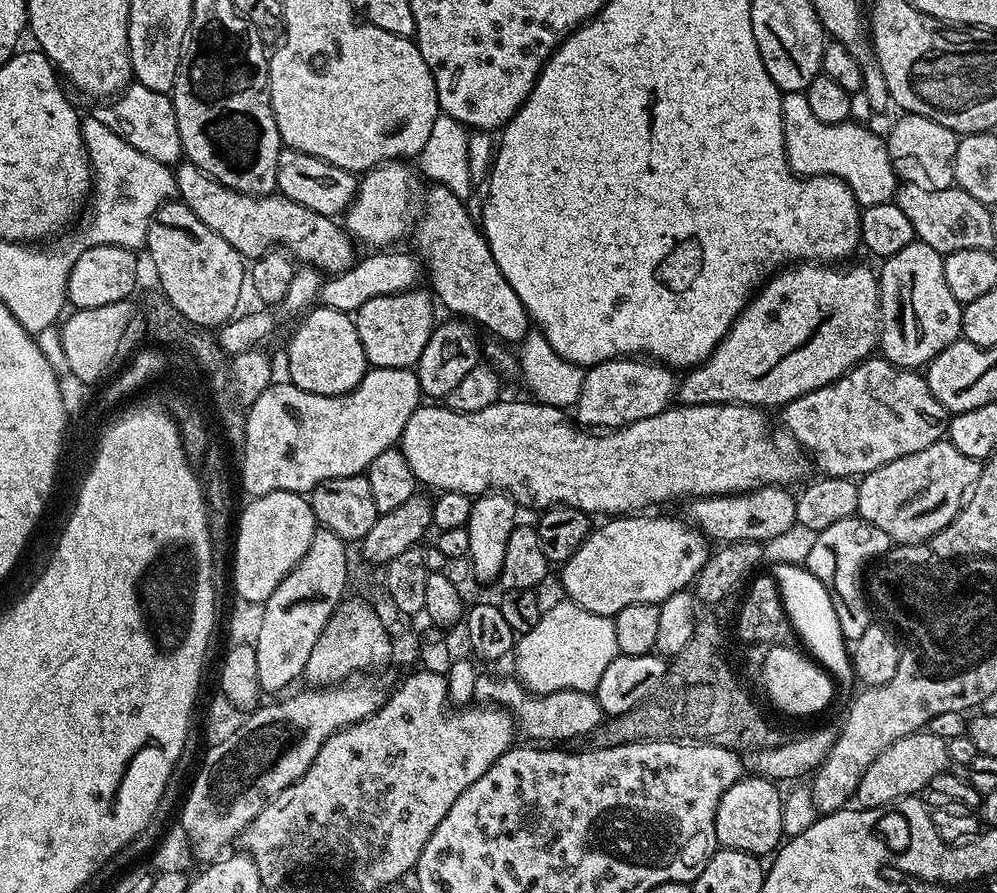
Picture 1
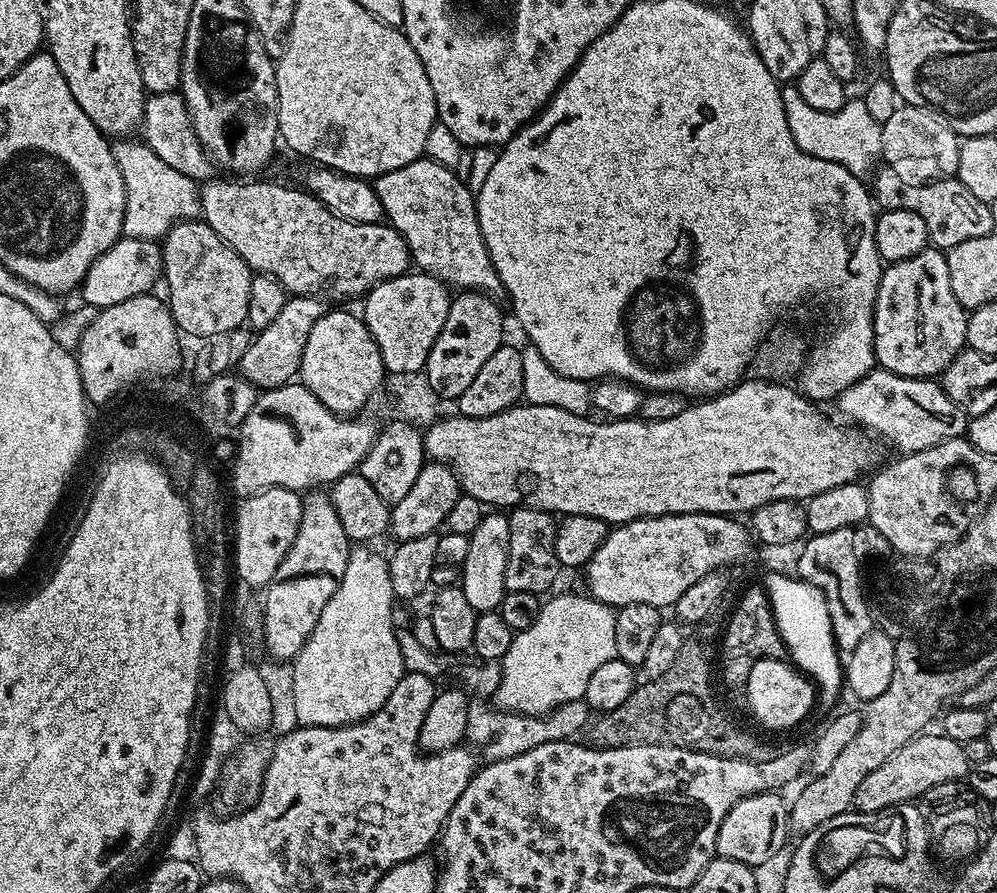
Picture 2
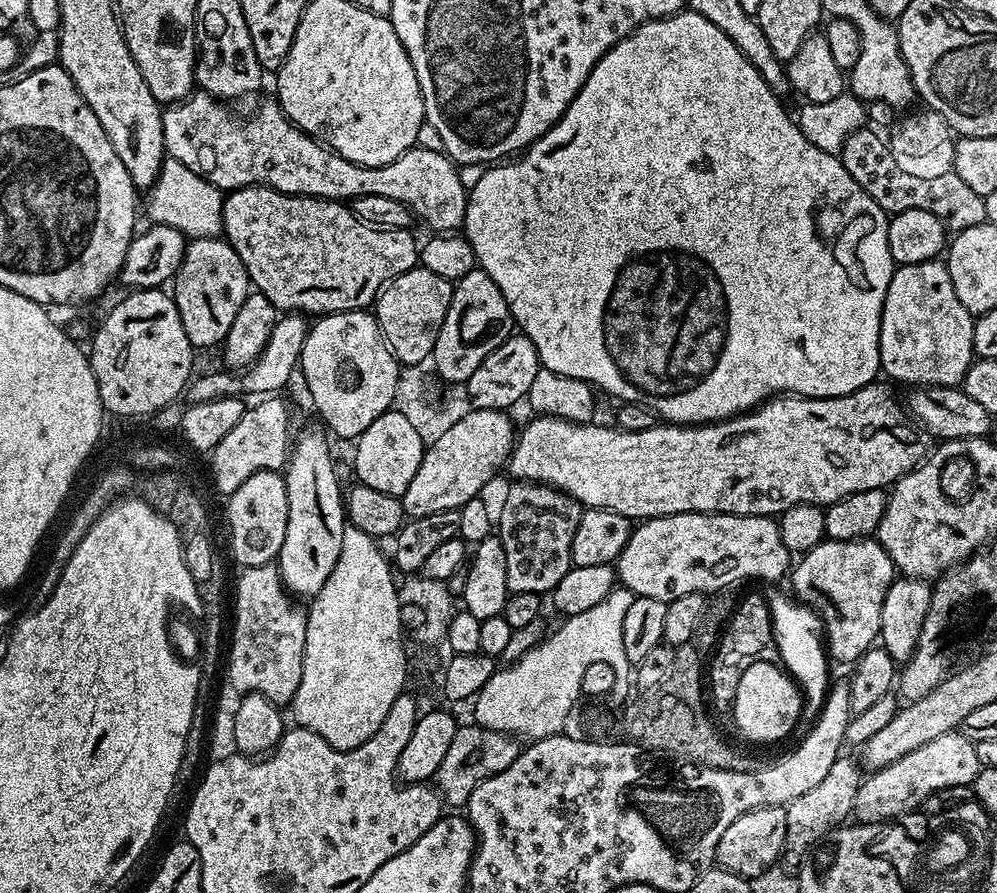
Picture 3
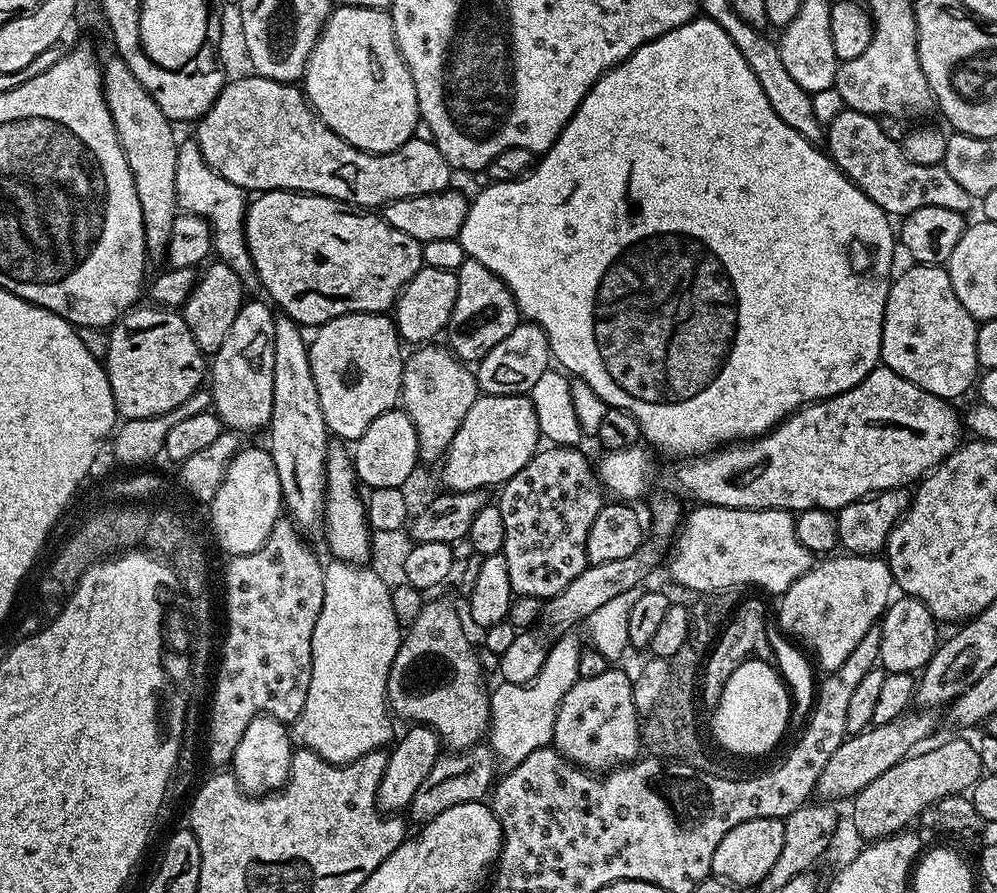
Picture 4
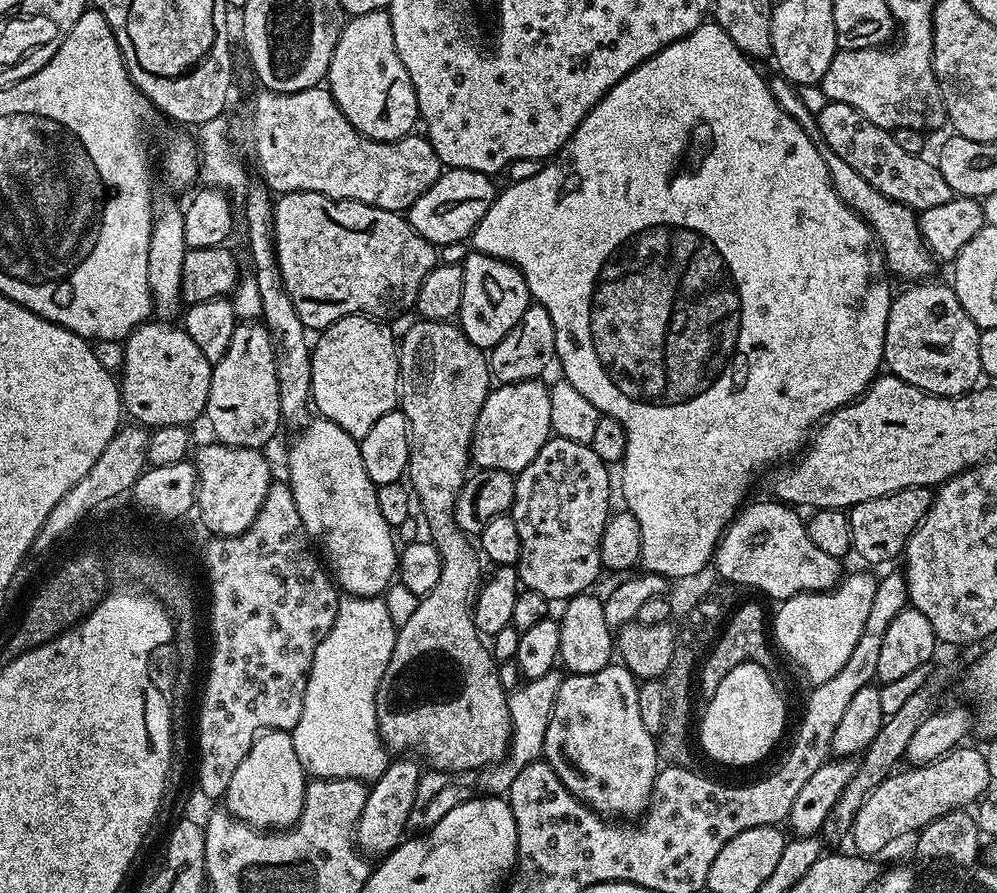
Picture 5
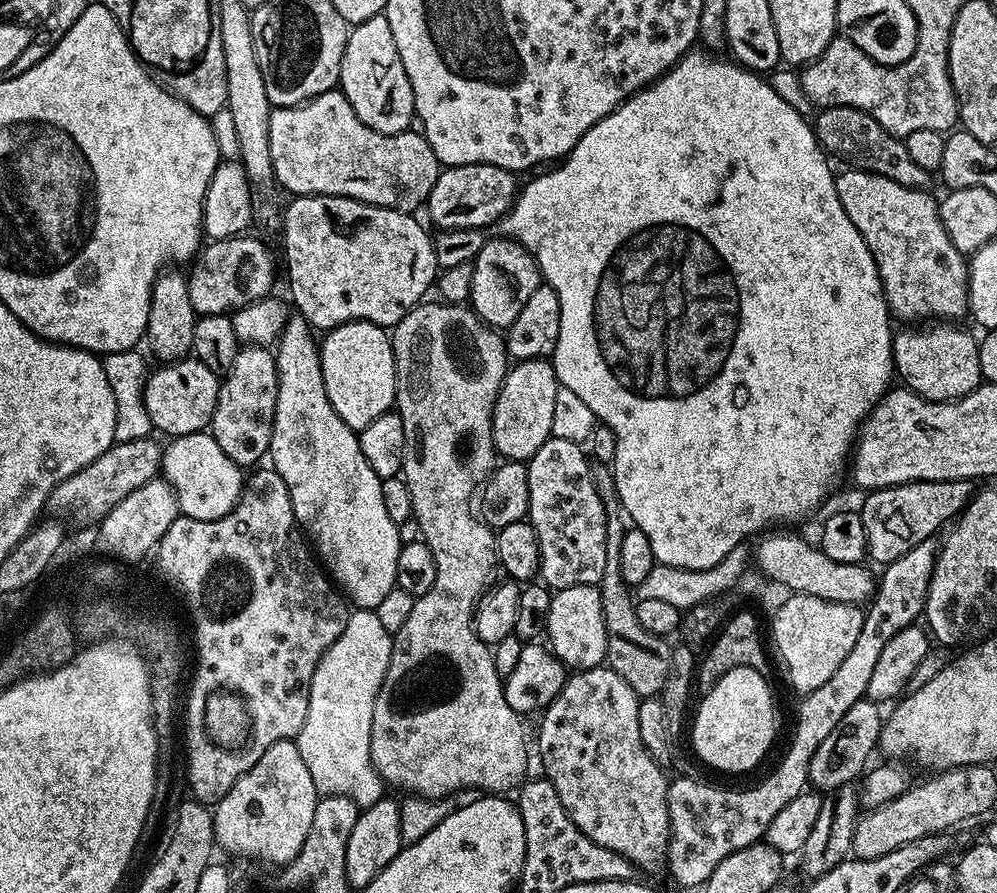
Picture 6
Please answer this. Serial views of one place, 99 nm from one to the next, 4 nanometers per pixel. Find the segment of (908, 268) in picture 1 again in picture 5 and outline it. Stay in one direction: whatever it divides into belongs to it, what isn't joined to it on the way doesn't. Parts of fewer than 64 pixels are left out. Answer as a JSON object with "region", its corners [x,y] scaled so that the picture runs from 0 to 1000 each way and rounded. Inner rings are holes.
{"region":[[[915,316],[910,319],[908,327],[898,328],[893,352],[889,361],[889,378],[887,380],[887,408],[896,421],[913,428],[913,432],[921,432],[934,443],[968,442],[980,433],[984,424],[983,402],[981,401],[981,383],[984,368],[965,347],[965,338],[961,338],[959,327],[950,317],[935,318],[936,316]]]}

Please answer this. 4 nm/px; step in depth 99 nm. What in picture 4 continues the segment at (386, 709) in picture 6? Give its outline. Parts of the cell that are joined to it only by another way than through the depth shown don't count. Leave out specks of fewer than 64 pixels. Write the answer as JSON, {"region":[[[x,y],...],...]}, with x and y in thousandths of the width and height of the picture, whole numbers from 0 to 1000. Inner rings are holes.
{"region":[[[430,383],[418,389],[414,399],[405,404],[403,419],[404,460],[408,461],[411,473],[415,473],[415,482],[419,486],[422,516],[440,516],[448,506],[455,486],[459,486],[459,477],[463,477],[463,468],[467,468],[467,459],[475,455],[479,436],[476,415],[466,404],[460,403],[452,390],[440,384]],[[437,672],[426,675],[419,697],[404,709],[401,727],[391,746],[389,756],[389,792],[398,803],[409,806],[414,812],[433,815],[441,825],[444,837],[449,840],[470,838],[482,832],[490,823],[492,791],[490,772],[485,772],[485,757],[481,754],[481,739],[469,718],[466,695],[449,676]]]}

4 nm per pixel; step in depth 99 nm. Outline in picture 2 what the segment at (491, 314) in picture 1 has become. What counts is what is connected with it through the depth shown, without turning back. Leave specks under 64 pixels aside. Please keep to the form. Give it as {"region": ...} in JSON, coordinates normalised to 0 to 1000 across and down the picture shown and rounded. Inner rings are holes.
{"region":[[[422,177],[399,190],[391,190],[387,195],[376,198],[375,209],[385,232],[388,250],[401,259],[412,290],[420,303],[431,306],[444,318],[457,325],[476,325],[494,334],[503,330],[499,302],[495,302],[495,293],[487,280],[487,271],[483,267],[483,258],[479,253],[474,212],[461,202],[454,189],[441,185],[435,179]]]}

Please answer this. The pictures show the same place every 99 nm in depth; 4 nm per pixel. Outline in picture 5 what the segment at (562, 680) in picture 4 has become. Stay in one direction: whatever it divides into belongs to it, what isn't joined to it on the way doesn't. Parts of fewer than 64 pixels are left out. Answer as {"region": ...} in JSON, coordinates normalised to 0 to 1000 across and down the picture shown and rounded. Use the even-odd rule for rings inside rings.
{"region":[[[555,750],[548,754],[544,759],[523,765],[511,778],[510,794],[512,795],[512,809],[514,810],[514,830],[510,833],[510,843],[501,856],[490,857],[476,868],[476,884],[482,890],[509,892],[512,880],[516,880],[516,871],[520,871],[523,862],[528,858],[539,854],[545,848],[548,813],[552,809],[556,782],[564,760],[563,754],[560,755],[560,753]]]}

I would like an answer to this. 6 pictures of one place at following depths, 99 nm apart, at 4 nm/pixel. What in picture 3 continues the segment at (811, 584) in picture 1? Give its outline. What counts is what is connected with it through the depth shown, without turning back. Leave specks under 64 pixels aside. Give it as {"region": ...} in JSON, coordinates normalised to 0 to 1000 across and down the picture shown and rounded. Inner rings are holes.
{"region":[[[776,661],[772,665],[769,664],[768,671],[770,682],[773,683],[774,704],[777,719],[780,721],[783,745],[797,761],[805,779],[802,802],[795,815],[795,823],[805,826],[817,811],[818,802],[826,789],[832,766],[832,760],[830,761],[831,740],[824,713],[824,700],[821,690],[810,677],[806,677],[792,667],[790,670]]]}

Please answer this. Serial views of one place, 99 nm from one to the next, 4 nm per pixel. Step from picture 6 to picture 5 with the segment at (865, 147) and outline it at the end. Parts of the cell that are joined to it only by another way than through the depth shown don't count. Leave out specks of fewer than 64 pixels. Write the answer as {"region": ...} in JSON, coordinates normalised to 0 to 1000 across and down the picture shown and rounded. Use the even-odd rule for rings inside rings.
{"region":[[[832,114],[823,125],[817,127],[819,139],[822,142],[824,155],[845,181],[857,186],[881,217],[889,217],[902,228],[908,228],[910,233],[920,239],[933,235],[933,231],[945,231],[945,226],[953,226],[957,217],[953,213],[953,204],[945,199],[945,190],[942,183],[927,179],[926,174],[918,175],[909,172],[901,159],[897,159],[895,148],[885,141],[877,141],[857,119],[849,119],[845,114]]]}

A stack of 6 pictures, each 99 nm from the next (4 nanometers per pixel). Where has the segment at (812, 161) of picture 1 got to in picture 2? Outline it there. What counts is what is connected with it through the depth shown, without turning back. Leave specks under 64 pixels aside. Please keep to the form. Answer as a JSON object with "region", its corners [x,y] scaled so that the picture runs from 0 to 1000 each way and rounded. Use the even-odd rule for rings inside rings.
{"region":[[[790,96],[784,102],[784,119],[788,123],[792,150],[796,150],[796,159],[800,159],[808,172],[828,177],[828,181],[841,181],[841,186],[849,186],[853,195],[864,199],[870,198],[884,183],[885,143],[869,124],[866,110],[848,111],[845,123],[816,123],[816,119],[810,118],[804,111],[804,105],[800,105],[798,97]]]}

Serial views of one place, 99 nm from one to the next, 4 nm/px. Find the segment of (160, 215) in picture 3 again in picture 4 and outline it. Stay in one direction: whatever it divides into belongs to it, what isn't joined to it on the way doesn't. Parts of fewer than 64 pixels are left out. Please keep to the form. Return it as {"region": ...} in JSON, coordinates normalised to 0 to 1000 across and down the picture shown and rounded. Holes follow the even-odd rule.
{"region":[[[196,156],[182,160],[177,167],[179,190],[177,191],[177,227],[185,237],[196,242],[204,242],[213,259],[213,277],[220,295],[231,298],[235,307],[245,318],[246,324],[258,321],[257,299],[251,289],[251,280],[247,271],[245,245],[249,239],[251,227],[246,212],[235,208],[235,204],[227,204],[223,195],[219,195],[209,185],[207,177],[203,177],[201,166]]]}

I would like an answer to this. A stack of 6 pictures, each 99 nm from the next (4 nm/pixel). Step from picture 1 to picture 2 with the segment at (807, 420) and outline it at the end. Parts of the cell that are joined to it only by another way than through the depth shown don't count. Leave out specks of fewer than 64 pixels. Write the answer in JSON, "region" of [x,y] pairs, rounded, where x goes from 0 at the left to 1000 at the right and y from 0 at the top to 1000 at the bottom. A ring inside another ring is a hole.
{"region":[[[882,410],[868,419],[864,426],[857,428],[849,437],[845,437],[837,448],[837,455],[848,466],[846,469],[852,476],[866,482],[868,485],[880,488],[888,493],[895,502],[900,502],[900,507],[910,508],[913,506],[924,506],[933,499],[941,499],[950,493],[966,489],[971,483],[972,465],[966,461],[960,452],[947,439],[946,429],[935,423],[913,423],[902,421],[893,414]]]}

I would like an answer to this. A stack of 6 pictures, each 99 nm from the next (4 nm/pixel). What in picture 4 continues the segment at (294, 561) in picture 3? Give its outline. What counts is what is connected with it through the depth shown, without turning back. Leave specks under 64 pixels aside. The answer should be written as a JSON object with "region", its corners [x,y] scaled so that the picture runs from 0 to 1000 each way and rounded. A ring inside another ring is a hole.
{"region":[[[278,353],[275,361],[275,459],[267,480],[268,501],[279,526],[279,540],[285,554],[284,568],[294,587],[302,594],[322,590],[325,581],[325,523],[331,505],[331,485],[323,468],[323,455],[319,450],[319,432],[315,432],[315,419],[311,414],[309,385],[302,364],[290,354]]]}

